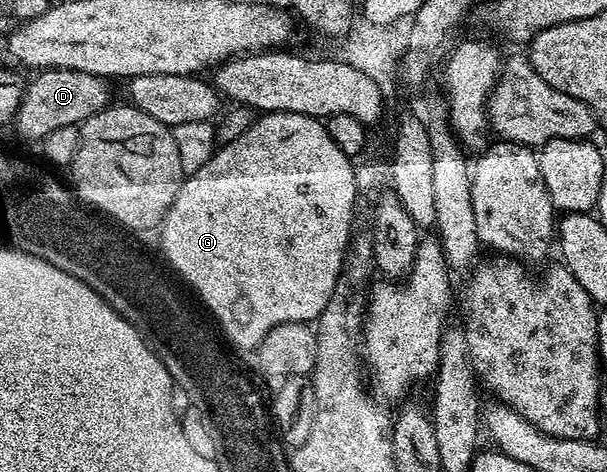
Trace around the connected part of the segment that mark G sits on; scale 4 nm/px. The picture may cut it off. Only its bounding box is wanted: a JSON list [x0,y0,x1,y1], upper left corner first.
[159,111,359,349]

